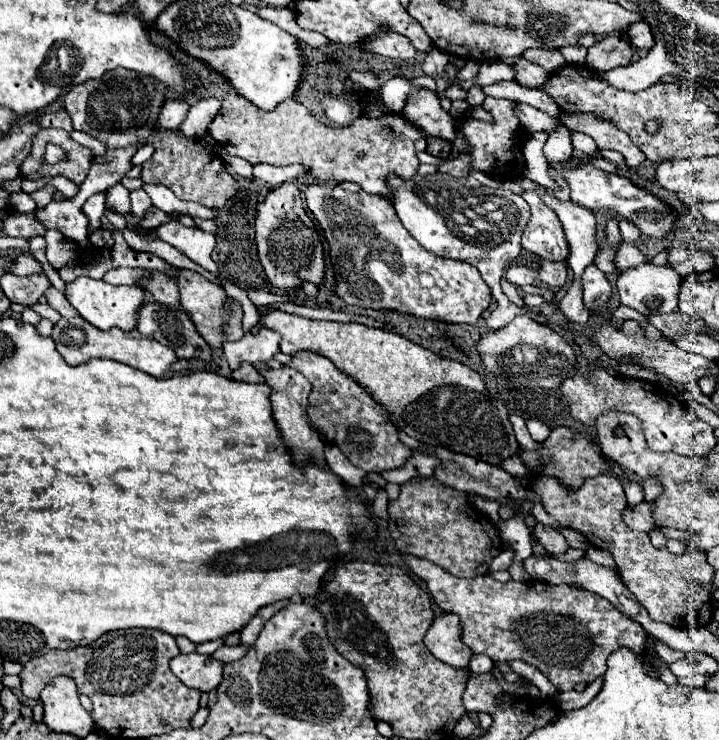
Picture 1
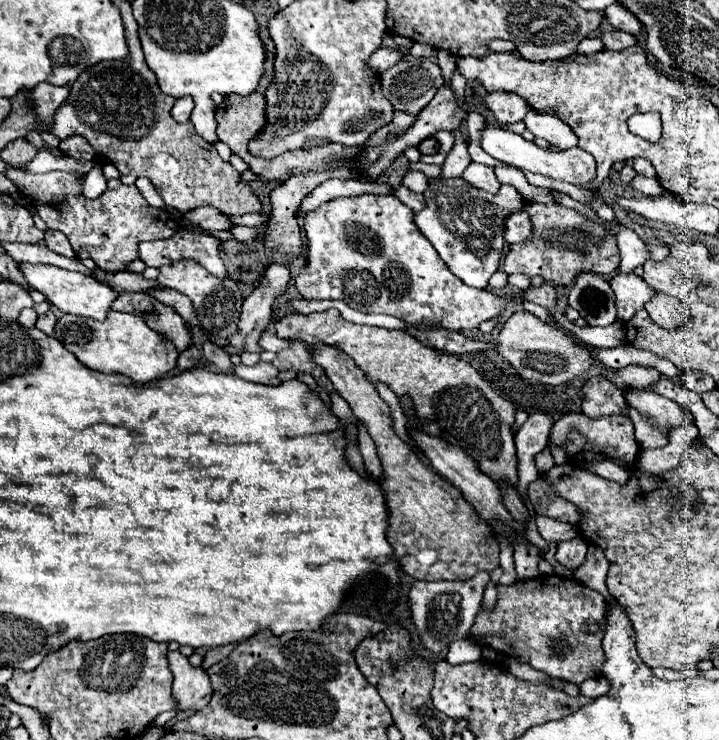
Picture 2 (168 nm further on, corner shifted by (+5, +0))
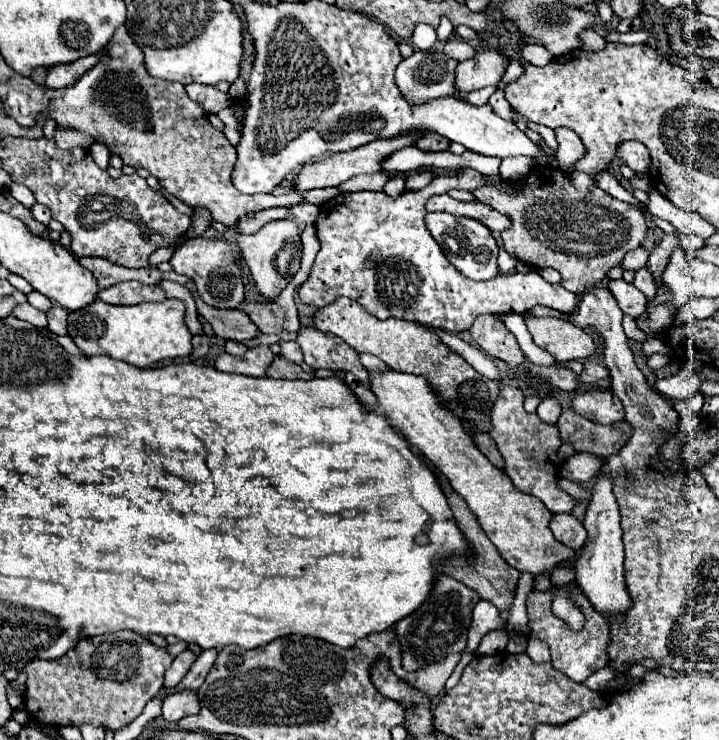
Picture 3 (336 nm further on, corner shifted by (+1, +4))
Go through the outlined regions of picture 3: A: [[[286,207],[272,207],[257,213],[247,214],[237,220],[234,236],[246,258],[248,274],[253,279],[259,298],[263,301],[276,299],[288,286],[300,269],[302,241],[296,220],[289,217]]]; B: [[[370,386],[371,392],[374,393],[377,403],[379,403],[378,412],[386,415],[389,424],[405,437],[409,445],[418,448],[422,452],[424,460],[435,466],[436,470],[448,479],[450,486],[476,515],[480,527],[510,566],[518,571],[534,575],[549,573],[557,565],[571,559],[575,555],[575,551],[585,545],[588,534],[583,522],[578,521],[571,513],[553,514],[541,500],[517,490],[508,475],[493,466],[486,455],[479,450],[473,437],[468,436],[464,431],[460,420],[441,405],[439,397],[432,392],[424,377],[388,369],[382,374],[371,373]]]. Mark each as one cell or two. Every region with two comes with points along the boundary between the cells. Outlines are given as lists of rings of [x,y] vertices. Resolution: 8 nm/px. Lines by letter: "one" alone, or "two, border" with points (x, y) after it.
A: two, border (288, 217), (268, 221), (253, 234), (236, 233)
B: two, border (553, 514), (549, 521), (549, 529), (561, 543), (564, 543), (574, 551)

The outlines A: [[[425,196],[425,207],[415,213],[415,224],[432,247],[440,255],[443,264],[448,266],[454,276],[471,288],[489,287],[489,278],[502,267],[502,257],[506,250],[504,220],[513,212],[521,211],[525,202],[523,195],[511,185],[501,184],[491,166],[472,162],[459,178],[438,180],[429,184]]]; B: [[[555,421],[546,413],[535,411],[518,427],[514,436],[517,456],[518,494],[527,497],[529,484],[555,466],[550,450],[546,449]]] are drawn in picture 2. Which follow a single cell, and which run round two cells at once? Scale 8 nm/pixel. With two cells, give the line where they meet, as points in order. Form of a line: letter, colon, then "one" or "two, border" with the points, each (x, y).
A: two, border (458, 178), (490, 193), (495, 193), (501, 184)
B: two, border (545, 449), (534, 457), (535, 465), (542, 475)

